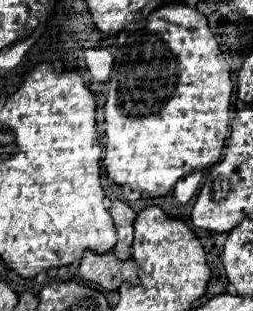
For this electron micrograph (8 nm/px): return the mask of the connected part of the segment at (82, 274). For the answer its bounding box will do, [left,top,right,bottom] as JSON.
[79,252,141,292]

